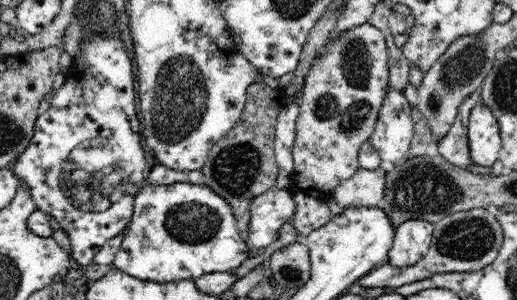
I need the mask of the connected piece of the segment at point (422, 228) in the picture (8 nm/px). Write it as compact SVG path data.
M411 220L396 227L388 261L396 269L416 265L430 249L433 225Z

